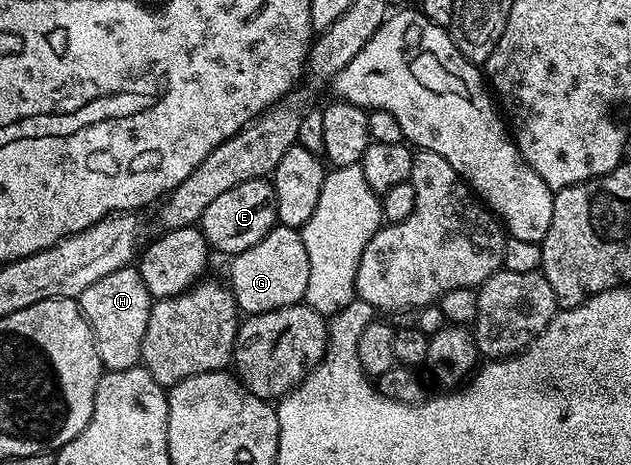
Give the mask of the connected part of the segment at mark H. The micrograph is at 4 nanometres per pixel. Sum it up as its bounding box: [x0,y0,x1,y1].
[77,268,153,370]

